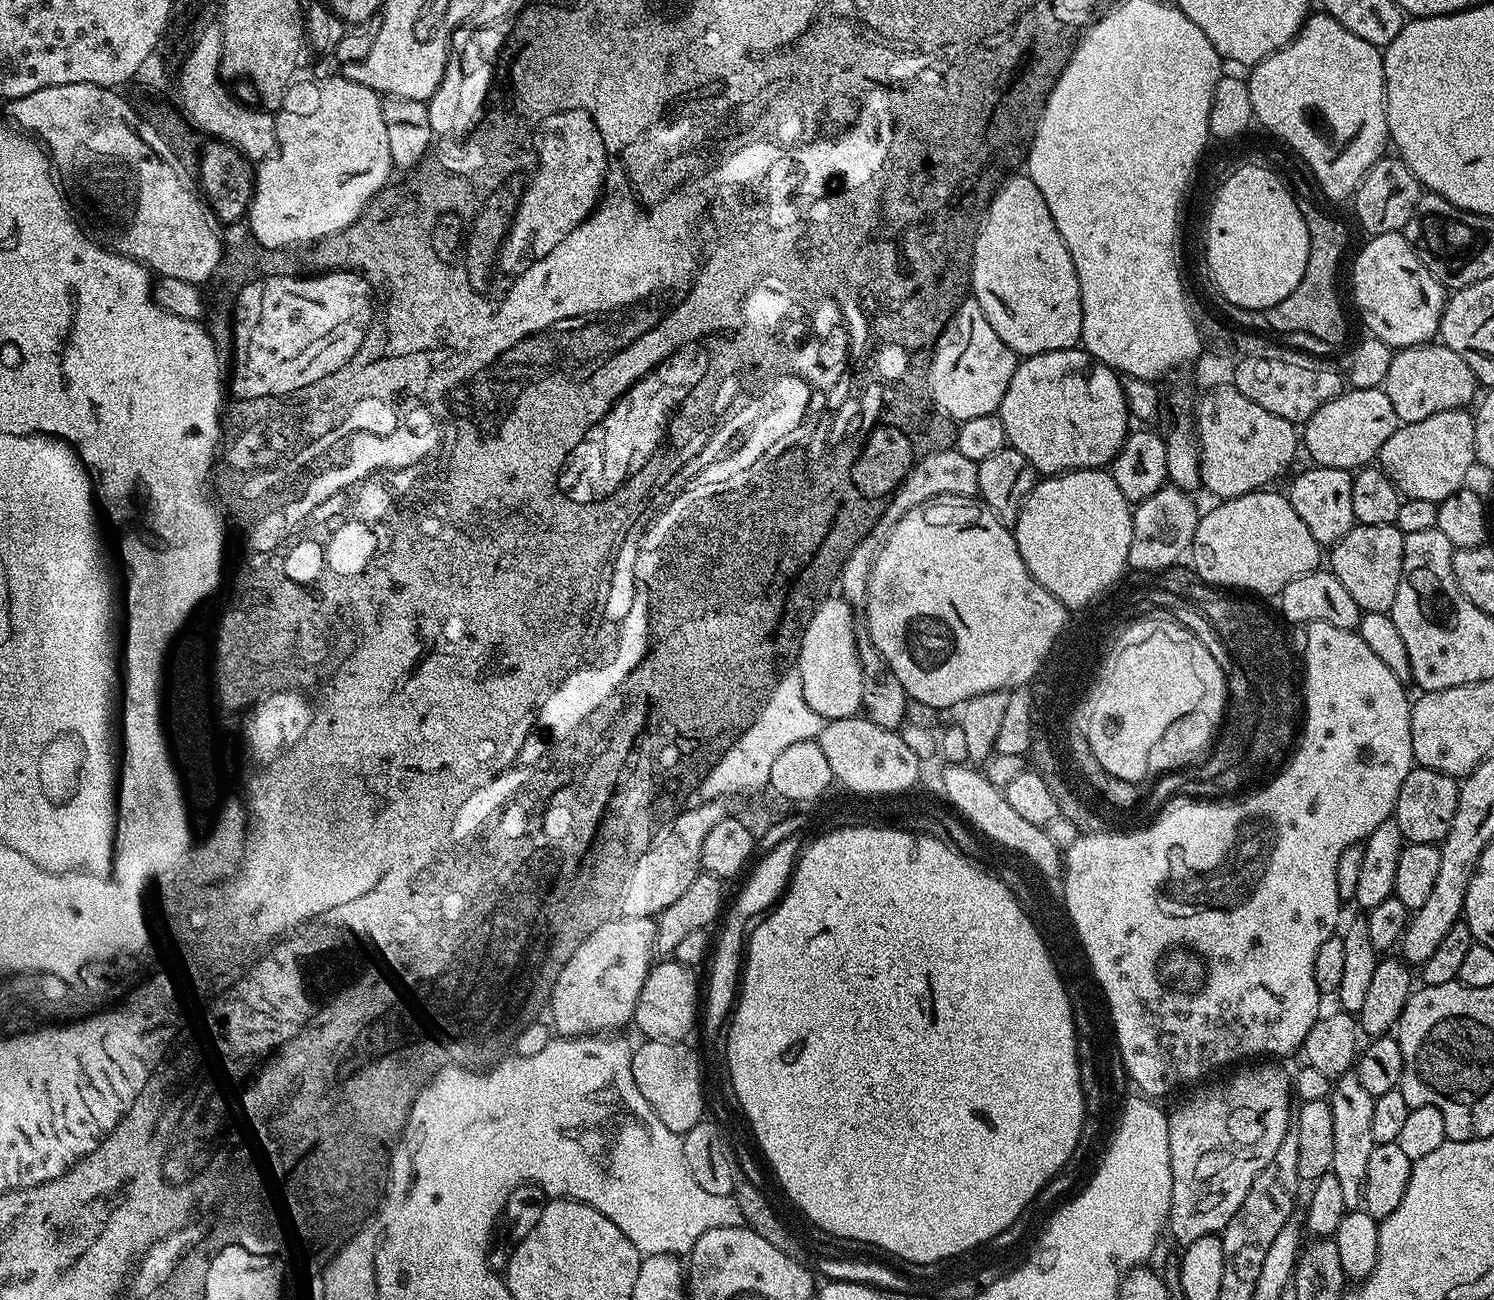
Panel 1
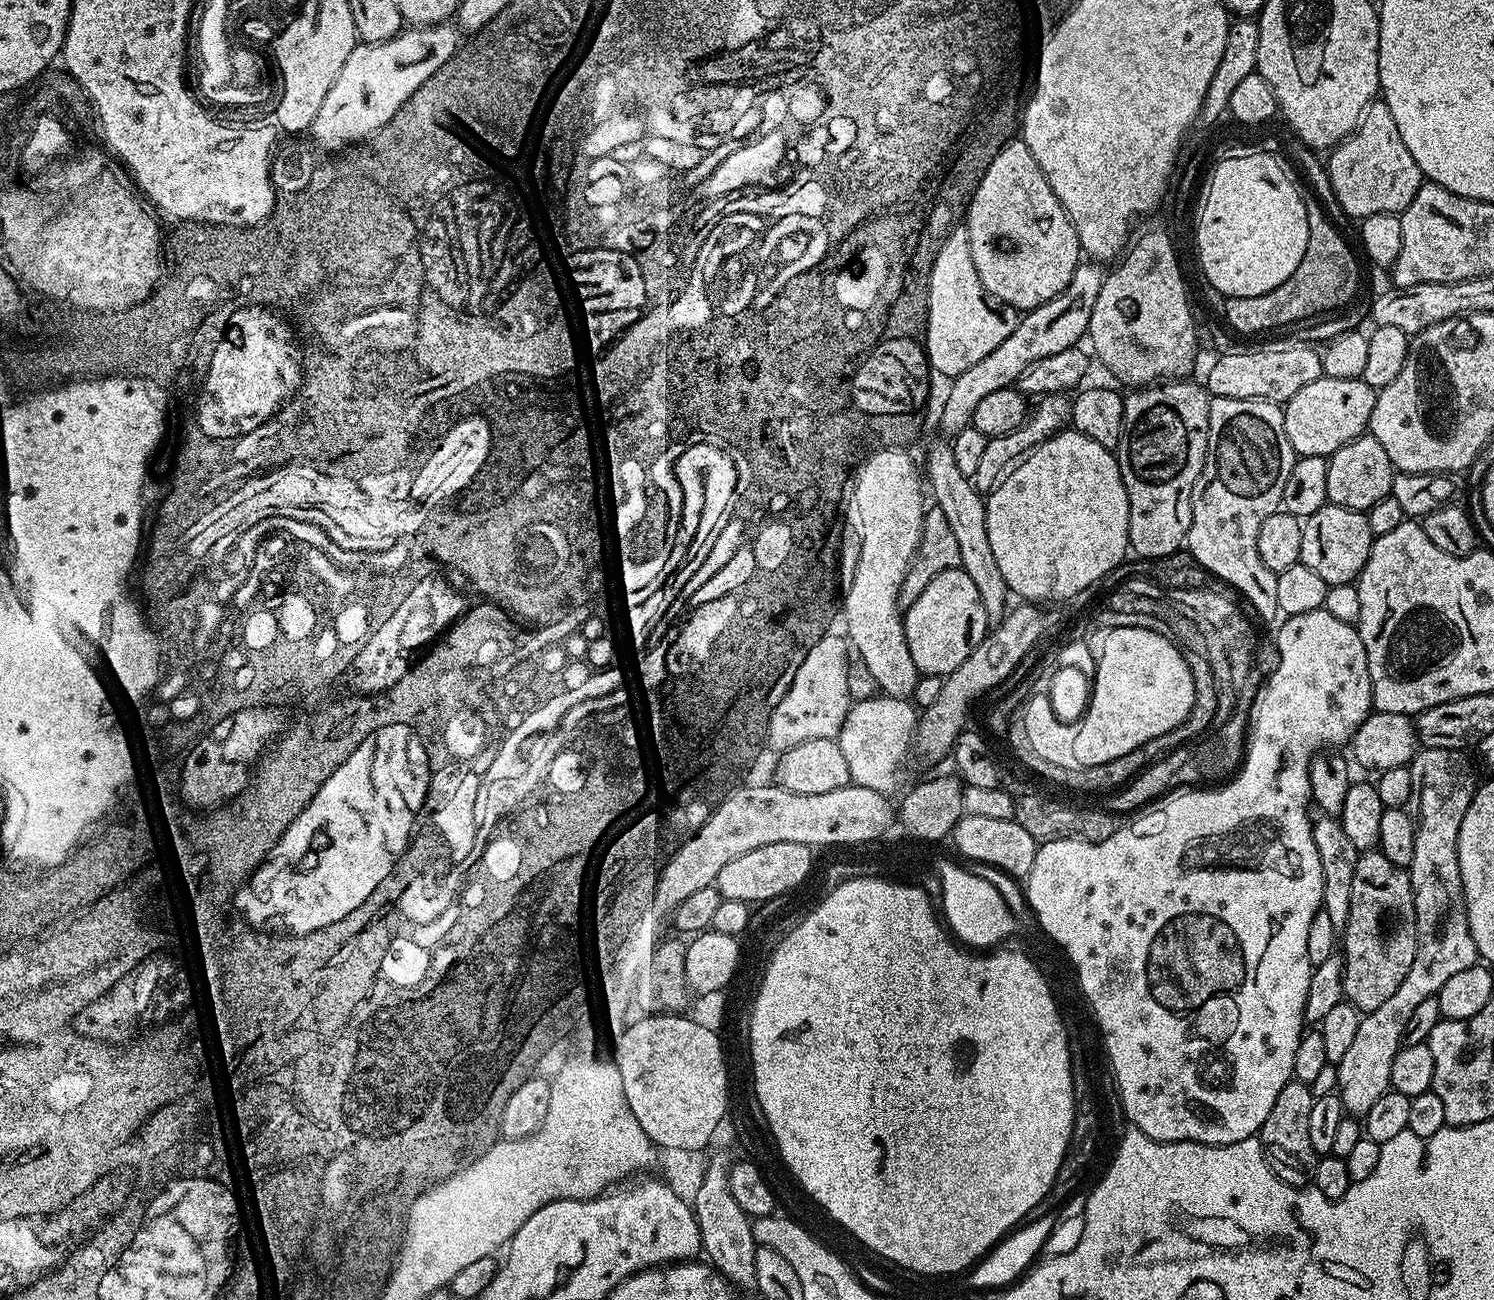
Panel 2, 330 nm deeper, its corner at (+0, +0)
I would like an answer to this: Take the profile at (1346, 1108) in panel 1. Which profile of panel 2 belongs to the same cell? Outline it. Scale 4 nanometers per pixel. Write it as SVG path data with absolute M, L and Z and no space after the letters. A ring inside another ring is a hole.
M1421 747L1412 763L1414 778L1414 819L1416 833L1414 834L1414 862L1410 869L1412 889L1414 890L1414 910L1416 911L1416 953L1414 966L1410 966L1410 974L1402 978L1402 986L1394 990L1394 995L1388 1001L1382 1002L1378 1010L1363 1013L1360 1017L1358 1035L1346 1050L1346 1055L1336 1065L1336 1086L1340 1103L1344 1105L1345 1113L1352 1118L1363 1118L1392 1087L1390 1082L1390 1066L1394 1066L1394 1058L1399 1054L1406 1030L1406 1022L1410 1022L1410 1014L1426 998L1435 996L1446 986L1446 981L1462 970L1470 970L1470 966L1478 963L1474 938L1470 938L1470 922L1466 914L1464 901L1464 883L1462 870L1458 870L1458 830L1462 826L1462 818L1470 806L1470 798L1474 798L1478 787L1478 779L1472 773L1472 764L1465 753L1458 748L1426 748Z

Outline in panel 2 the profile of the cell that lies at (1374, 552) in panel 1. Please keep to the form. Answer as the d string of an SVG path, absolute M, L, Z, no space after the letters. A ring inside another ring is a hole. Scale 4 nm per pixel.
M1326 503L1303 521L1300 563L1310 566L1310 570L1330 586L1351 584L1359 576L1362 566L1366 566L1366 558L1370 558L1373 539L1365 513Z

